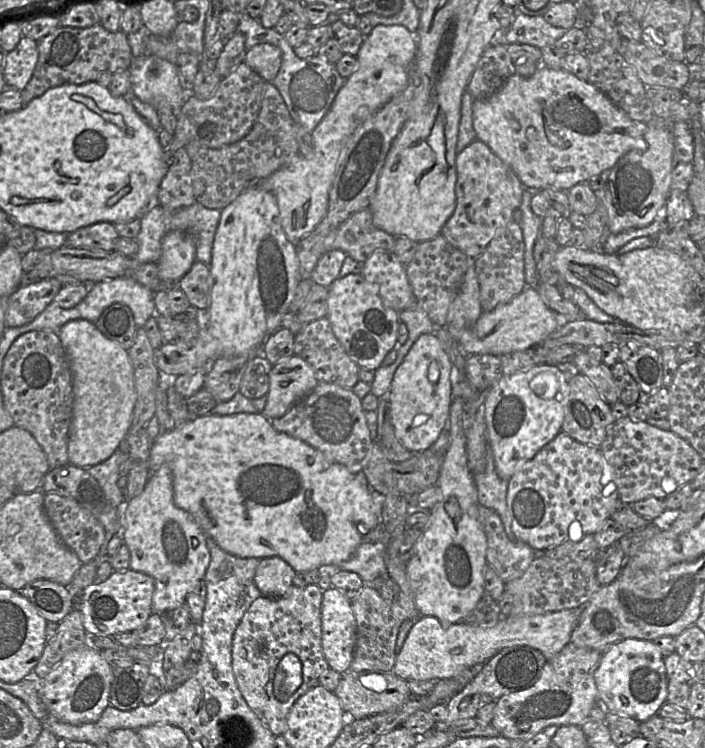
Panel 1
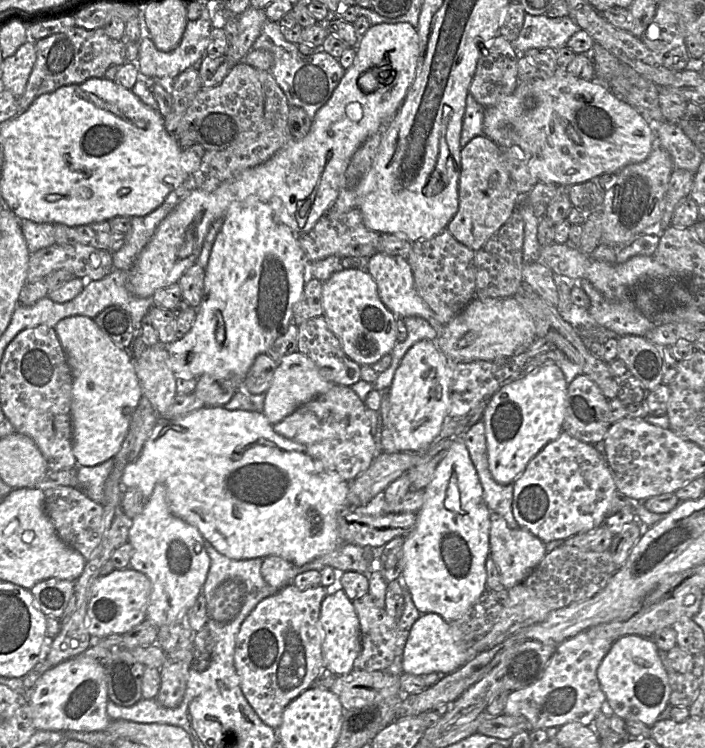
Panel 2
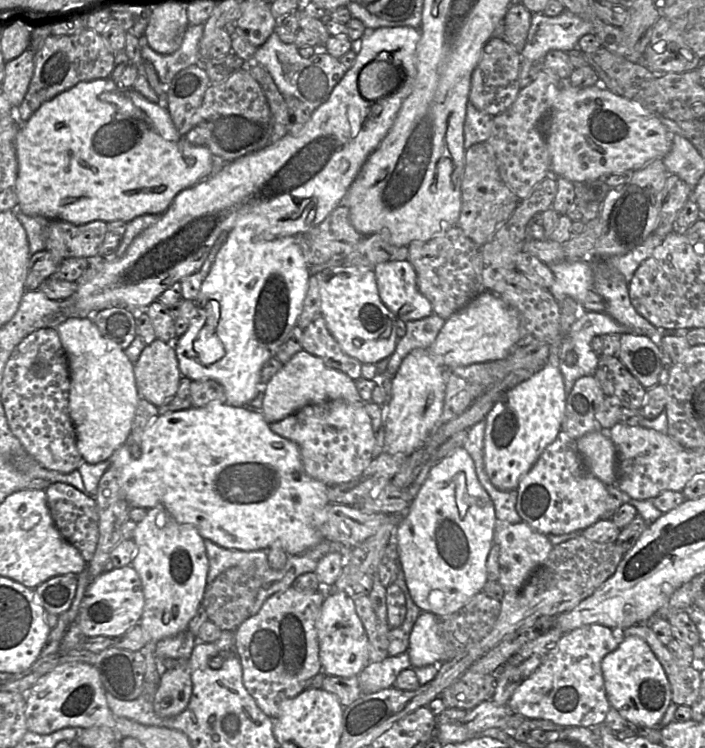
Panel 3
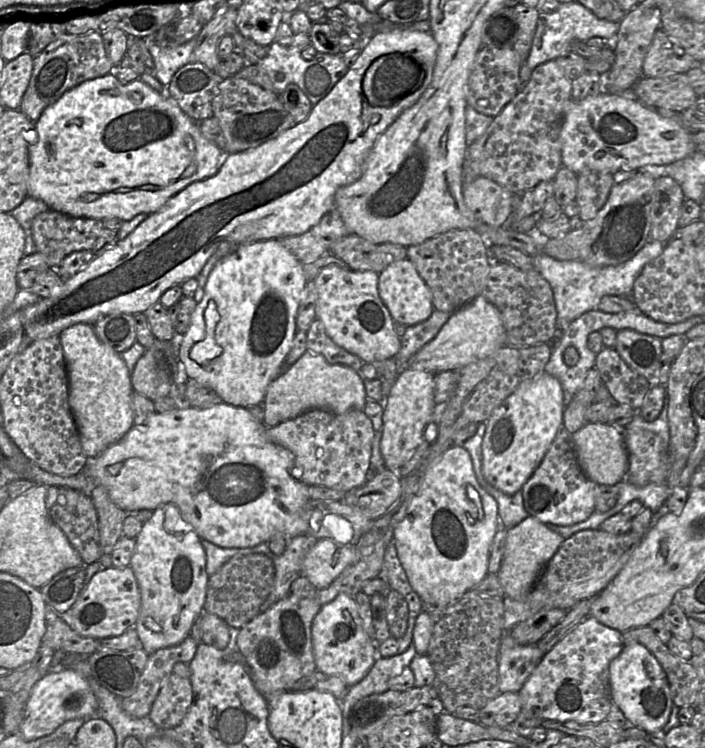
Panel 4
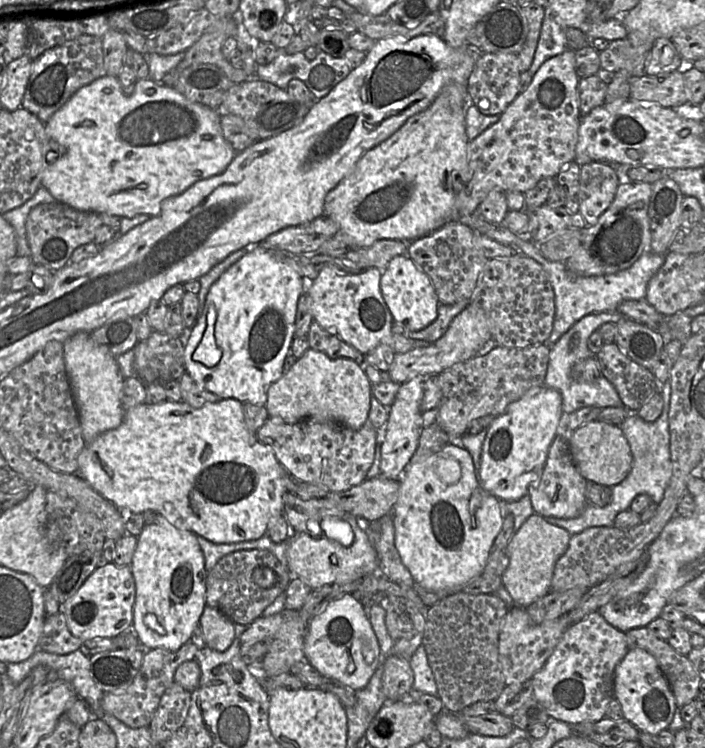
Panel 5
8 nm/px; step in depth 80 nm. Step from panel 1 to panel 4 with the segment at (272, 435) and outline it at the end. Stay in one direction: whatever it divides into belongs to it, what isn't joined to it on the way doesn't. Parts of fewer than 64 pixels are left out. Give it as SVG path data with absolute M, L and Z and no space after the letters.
M221 402L219 404L213 405L208 408L188 407L185 409L175 408L175 409L165 412L165 413L154 412L150 416L147 417L147 419L144 421L144 423L142 423L140 425L133 425L132 428L126 433L126 435L121 440L119 440L118 442L116 442L112 446L110 446L108 449L106 449L101 455L95 457L95 458L88 458L89 464L86 464L84 469L86 469L86 474L90 477L90 480L93 483L93 488L97 484L104 486L107 489L108 494L109 494L110 498L112 499L112 501L127 513L136 512L136 511L143 510L143 509L148 509L148 510L154 511L158 508L163 507L163 505L165 505L165 504L172 503L178 507L182 521L190 524L194 528L194 531L197 533L197 535L201 539L205 539L219 547L222 547L222 548L252 548L261 543L268 543L269 540L271 539L271 537L275 533L283 533L286 536L286 546L287 546L288 542L291 539L293 539L294 537L306 534L307 523L302 519L302 508L307 501L316 500L316 499L309 498L308 485L306 485L305 483L303 483L300 480L295 480L292 478L291 471L295 467L295 457L292 454L292 452L290 452L288 449L284 448L283 446L273 442L267 436L266 429L267 429L267 427L264 425L264 423L256 420L247 408L232 406L232 405L226 404L224 402Z

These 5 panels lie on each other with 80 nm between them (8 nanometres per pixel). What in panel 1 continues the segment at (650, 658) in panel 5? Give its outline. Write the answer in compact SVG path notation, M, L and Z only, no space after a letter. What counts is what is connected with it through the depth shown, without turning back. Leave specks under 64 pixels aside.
M626 638L611 644L594 671L599 699L608 711L643 722L658 714L667 701L668 678L664 658L650 640Z

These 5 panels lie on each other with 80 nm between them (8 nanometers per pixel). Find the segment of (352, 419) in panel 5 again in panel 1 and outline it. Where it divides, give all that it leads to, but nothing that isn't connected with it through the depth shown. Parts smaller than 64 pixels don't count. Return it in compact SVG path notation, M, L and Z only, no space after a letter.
M292 355L272 366L263 414L273 420L282 417L319 383L313 369L299 356Z

